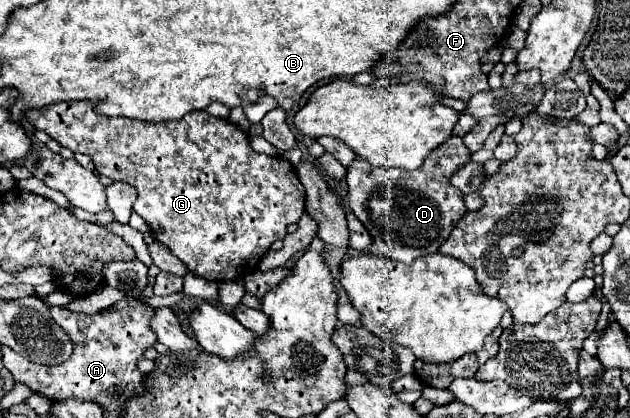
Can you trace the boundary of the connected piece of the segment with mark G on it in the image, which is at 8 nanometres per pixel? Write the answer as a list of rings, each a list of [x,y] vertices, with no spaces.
[[[75,101],[75,107],[43,107],[43,109],[31,109],[27,111],[27,119],[41,131],[47,131],[53,139],[57,139],[63,147],[69,147],[75,153],[85,153],[93,159],[95,163],[95,171],[99,175],[107,175],[111,179],[125,179],[127,183],[131,183],[139,193],[137,200],[133,205],[133,210],[137,211],[151,227],[153,237],[163,243],[165,247],[171,249],[171,253],[175,257],[179,257],[187,269],[193,275],[199,275],[207,281],[233,281],[233,279],[241,279],[249,273],[253,273],[253,269],[259,265],[259,261],[263,259],[263,255],[269,251],[271,243],[277,239],[283,239],[287,235],[287,225],[297,223],[305,211],[305,189],[297,179],[295,167],[291,163],[287,163],[283,157],[269,157],[263,153],[255,153],[249,147],[249,135],[245,131],[241,131],[237,125],[233,125],[227,119],[219,119],[209,115],[207,111],[193,111],[187,113],[181,121],[159,121],[159,123],[151,123],[151,121],[135,121],[135,119],[127,119],[127,117],[101,117],[97,113],[93,113],[93,103],[91,101]]]

